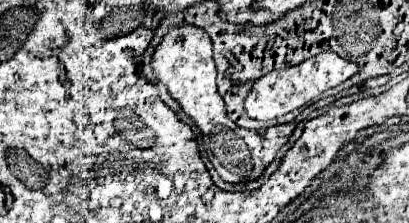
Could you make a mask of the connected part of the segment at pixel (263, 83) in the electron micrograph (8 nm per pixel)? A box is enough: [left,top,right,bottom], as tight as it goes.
[245,52,359,120]

